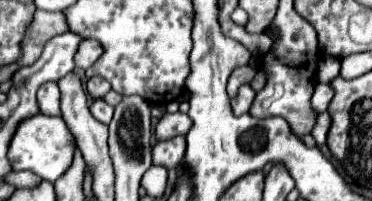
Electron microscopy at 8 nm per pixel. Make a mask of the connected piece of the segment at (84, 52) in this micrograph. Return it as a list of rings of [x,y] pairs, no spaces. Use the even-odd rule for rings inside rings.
[[[84,40],[82,44],[80,44],[80,48],[78,48],[78,52],[76,52],[76,68],[78,70],[88,70],[90,66],[92,66],[92,62],[96,62],[98,58],[100,58],[100,54],[102,54],[104,50],[102,50],[102,46],[100,46],[100,42],[96,42],[96,40]]]

